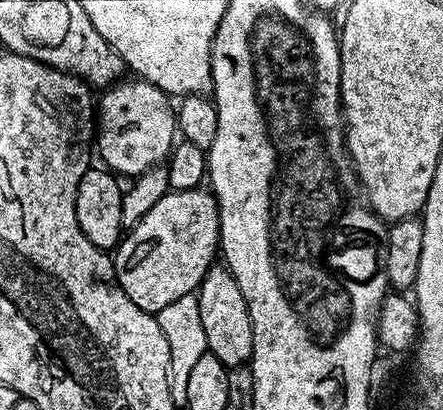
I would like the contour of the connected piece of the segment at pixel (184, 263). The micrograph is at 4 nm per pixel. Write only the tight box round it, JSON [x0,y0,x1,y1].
[113,187,220,314]

